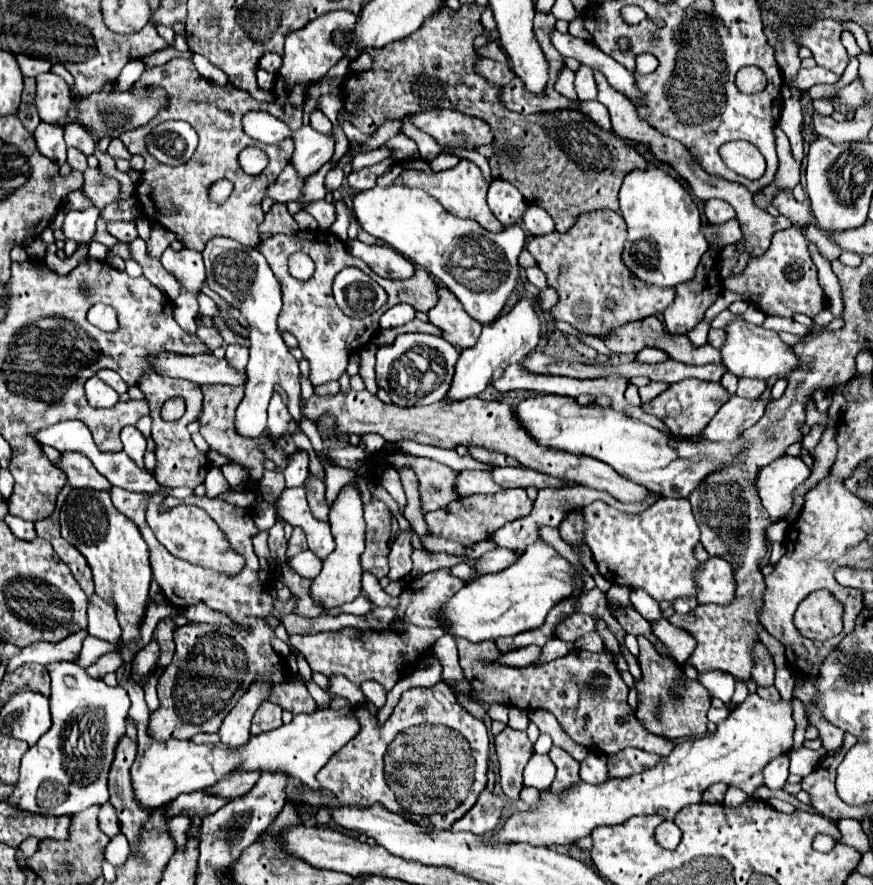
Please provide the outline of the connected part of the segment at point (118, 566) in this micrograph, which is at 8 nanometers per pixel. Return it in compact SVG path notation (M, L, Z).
M72 489L60 509L60 533L86 557L92 569L96 593L102 599L114 601L122 627L122 641L128 643L130 639L136 639L144 619L152 579L148 547L138 527L112 505L110 493L94 489Z

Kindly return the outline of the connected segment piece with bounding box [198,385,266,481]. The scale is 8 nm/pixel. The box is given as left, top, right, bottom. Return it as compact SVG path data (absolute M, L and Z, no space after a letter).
M200 385L202 389L202 413L198 417L200 423L200 433L206 439L206 443L210 445L210 449L228 455L234 463L242 463L246 467L252 469L252 477L250 481L260 481L264 467L262 461L266 459L266 455L256 447L256 439L248 441L244 437L238 437L238 433L234 433L234 409L238 407L238 401L242 401L242 393L244 387L232 387L232 385Z

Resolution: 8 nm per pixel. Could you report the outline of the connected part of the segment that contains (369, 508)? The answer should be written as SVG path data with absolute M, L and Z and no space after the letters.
M372 499L364 505L366 521L366 549L360 557L362 571L372 573L376 579L388 575L388 543L390 543L390 523L392 513L386 509L384 501Z

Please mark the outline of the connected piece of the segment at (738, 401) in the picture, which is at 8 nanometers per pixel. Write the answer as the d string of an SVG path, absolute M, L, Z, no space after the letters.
M738 395L730 397L726 405L714 415L714 419L700 433L706 441L734 441L748 427L752 427L764 413L764 401L746 401Z

